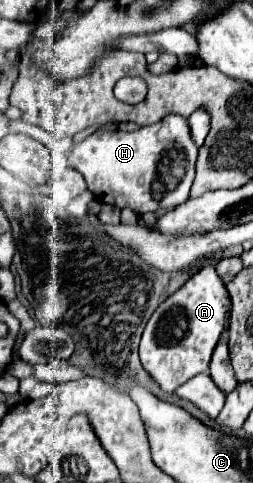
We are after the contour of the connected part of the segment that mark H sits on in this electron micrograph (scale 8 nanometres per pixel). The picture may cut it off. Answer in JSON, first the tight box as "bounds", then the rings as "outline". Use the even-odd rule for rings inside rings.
{"bounds":[67,114,197,214],"outline":[[[167,114],[159,124],[141,126],[135,132],[121,132],[121,130],[105,130],[95,132],[87,136],[83,142],[73,146],[73,150],[67,156],[69,166],[79,170],[89,186],[89,190],[95,194],[97,200],[115,204],[117,208],[131,208],[137,214],[145,212],[163,212],[171,210],[179,204],[183,204],[189,198],[189,188],[193,184],[195,176],[195,160],[197,160],[197,144],[193,142],[191,128],[185,116],[179,114]],[[179,148],[185,152],[187,158],[187,174],[173,190],[157,192],[157,164],[161,160],[161,152]]]}

